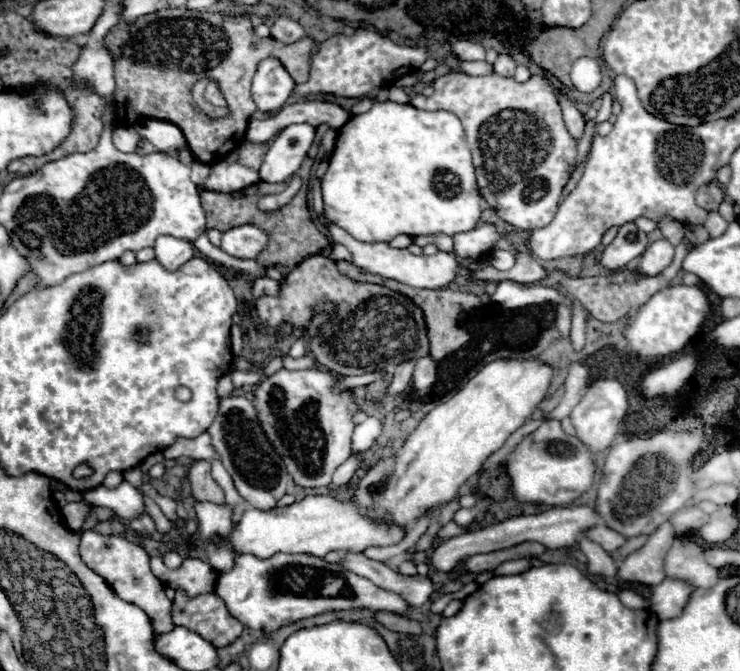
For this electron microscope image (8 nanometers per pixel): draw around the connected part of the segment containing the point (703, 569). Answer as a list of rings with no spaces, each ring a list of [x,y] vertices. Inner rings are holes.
[[[678,536],[666,554],[666,576],[682,578],[694,588],[714,586],[720,574],[702,558],[702,554],[704,550],[696,542]]]

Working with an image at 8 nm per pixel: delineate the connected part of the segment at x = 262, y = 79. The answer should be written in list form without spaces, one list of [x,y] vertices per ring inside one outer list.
[[[264,58],[252,78],[252,98],[260,112],[270,114],[284,106],[296,82],[278,58]]]

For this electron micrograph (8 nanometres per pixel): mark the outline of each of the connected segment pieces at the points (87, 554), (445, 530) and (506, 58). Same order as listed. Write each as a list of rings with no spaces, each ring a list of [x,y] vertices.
[[[82,532],[80,536],[80,558],[86,562],[90,570],[94,570],[98,576],[106,580],[106,584],[126,602],[132,602],[140,606],[150,622],[154,632],[170,632],[174,628],[172,624],[172,602],[164,594],[164,584],[152,574],[148,564],[148,554],[142,546],[122,538],[122,536],[104,536],[98,532]]]
[[[448,522],[448,524],[444,524],[444,526],[438,530],[436,538],[450,538],[450,536],[458,536],[458,534],[462,534],[462,532],[466,532],[466,530],[470,530],[470,528],[458,526],[456,522]]]
[[[500,54],[494,63],[494,72],[504,77],[513,77],[516,64],[509,54]]]

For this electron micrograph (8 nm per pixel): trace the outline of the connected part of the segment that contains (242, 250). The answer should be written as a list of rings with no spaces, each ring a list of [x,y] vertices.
[[[246,224],[246,226],[226,230],[222,234],[220,248],[234,258],[254,260],[262,252],[266,242],[268,242],[268,236],[260,228]]]

